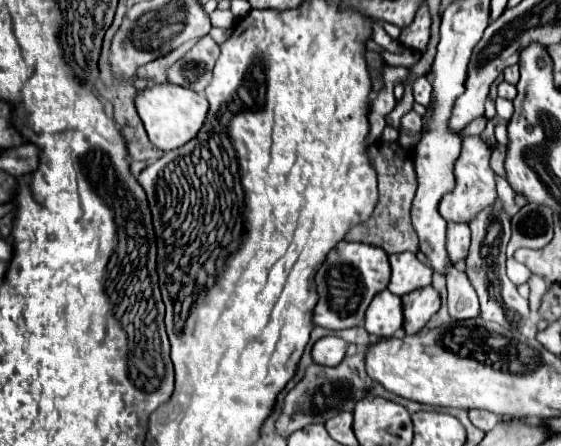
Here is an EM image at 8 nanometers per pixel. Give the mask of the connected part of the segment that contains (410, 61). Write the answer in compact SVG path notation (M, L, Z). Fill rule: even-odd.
M405 49L401 55L387 53L387 51L383 51L381 55L383 55L383 59L387 61L387 65L403 65L403 67L413 67L413 65L421 59L421 55L417 55L417 53L409 51L409 49Z

